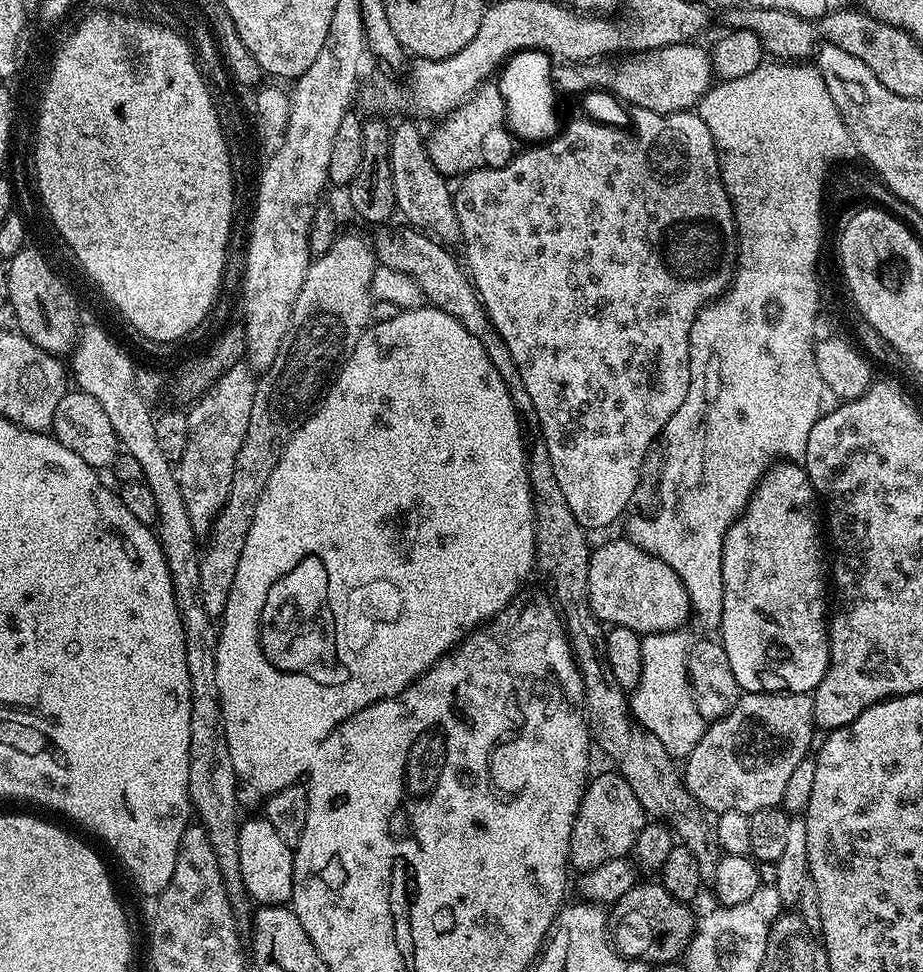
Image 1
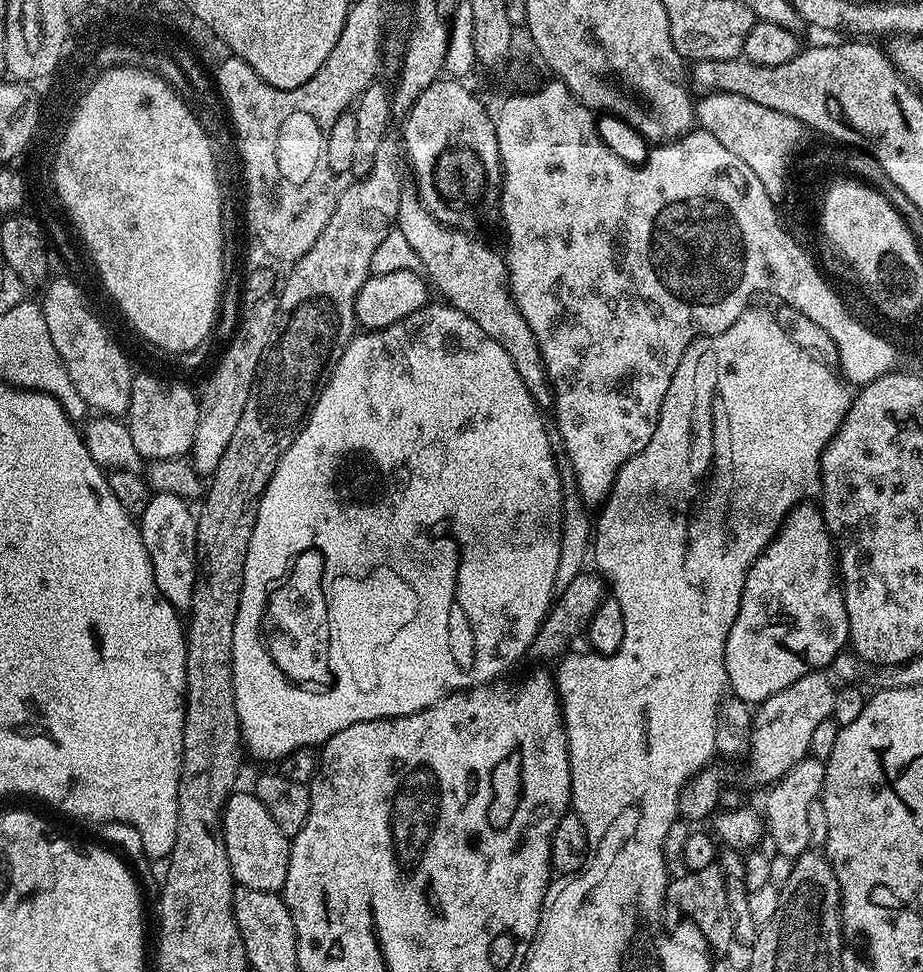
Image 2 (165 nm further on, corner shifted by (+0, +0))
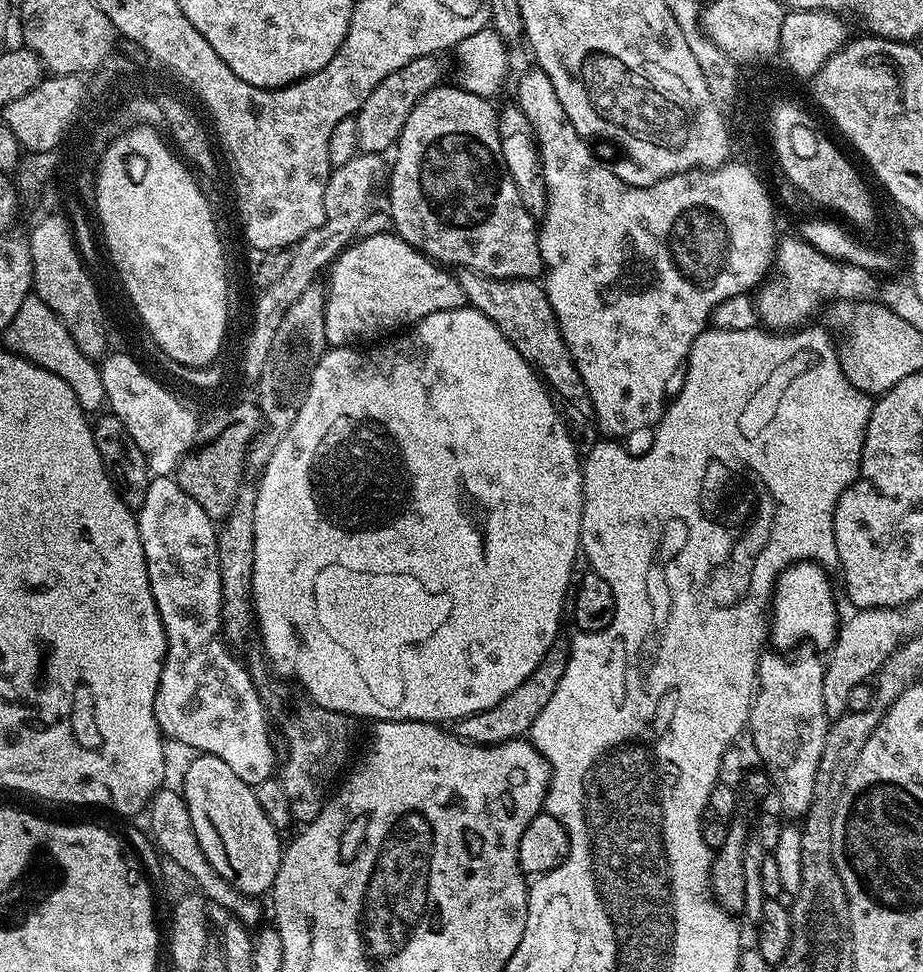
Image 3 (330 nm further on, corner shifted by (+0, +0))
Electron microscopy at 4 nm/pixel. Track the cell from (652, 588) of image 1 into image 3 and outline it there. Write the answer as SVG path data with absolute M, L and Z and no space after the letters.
M557 642L546 650L546 658L538 662L534 674L518 690L510 690L498 706L490 710L480 712L476 716L465 716L463 720L455 725L455 735L462 740L469 740L471 744L504 744L508 740L519 740L527 737L534 726L534 718L542 714L542 709L546 707L546 702L550 702L550 697L554 695L554 690L558 682L562 682L562 674L566 674L566 662L568 661L568 644Z

